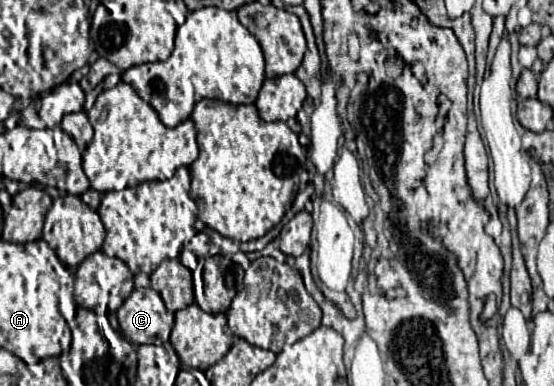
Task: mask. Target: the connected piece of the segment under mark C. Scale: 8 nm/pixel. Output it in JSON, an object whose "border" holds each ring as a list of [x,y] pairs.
{"border":[[[135,288],[131,296],[117,310],[117,320],[121,334],[131,344],[165,344],[169,340],[171,328],[174,326],[175,314],[169,312],[161,300],[161,296],[153,288]]]}

